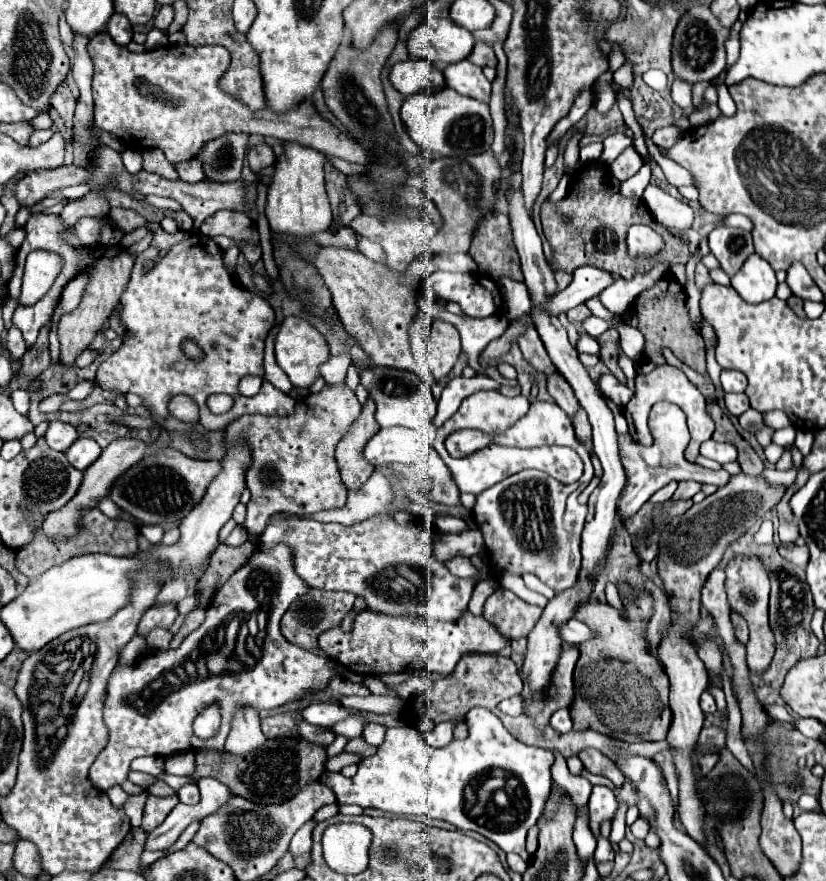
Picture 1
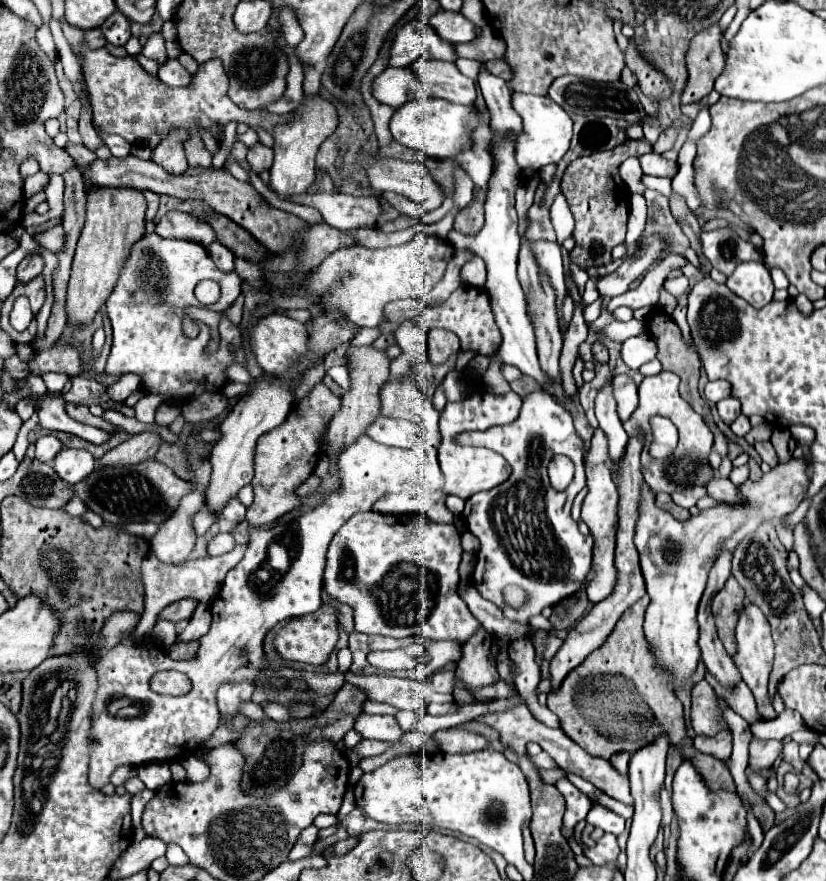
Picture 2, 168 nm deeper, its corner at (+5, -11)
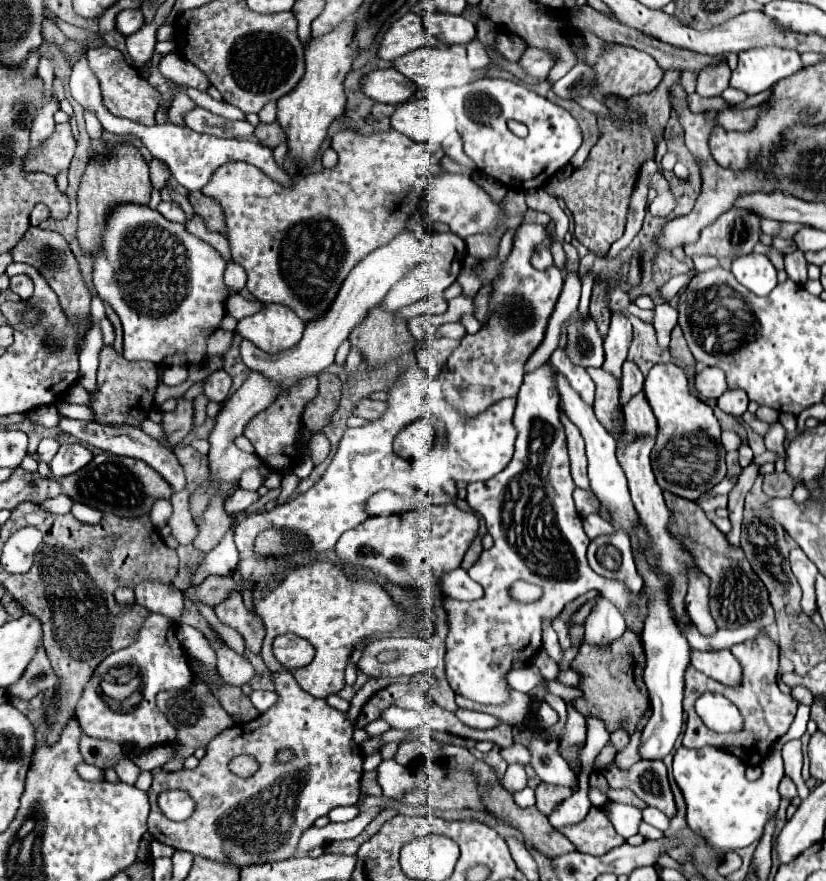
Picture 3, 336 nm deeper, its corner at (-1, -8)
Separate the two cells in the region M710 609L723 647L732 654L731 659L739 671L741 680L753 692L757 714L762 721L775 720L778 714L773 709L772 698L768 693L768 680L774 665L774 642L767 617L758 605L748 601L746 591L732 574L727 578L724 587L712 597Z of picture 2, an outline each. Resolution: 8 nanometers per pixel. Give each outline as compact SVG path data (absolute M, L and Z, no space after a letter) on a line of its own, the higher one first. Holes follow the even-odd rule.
M732 574L727 578L724 587L711 599L710 609L716 631L723 647L730 654L734 654L736 650L735 629L747 601L746 591Z
M747 601L744 610L737 622L735 629L736 650L732 654L735 666L737 667L741 680L745 682L753 692L753 698L757 707L757 714L762 721L775 720L778 714L773 709L772 698L768 693L768 680L774 665L774 642L770 623L758 605Z

